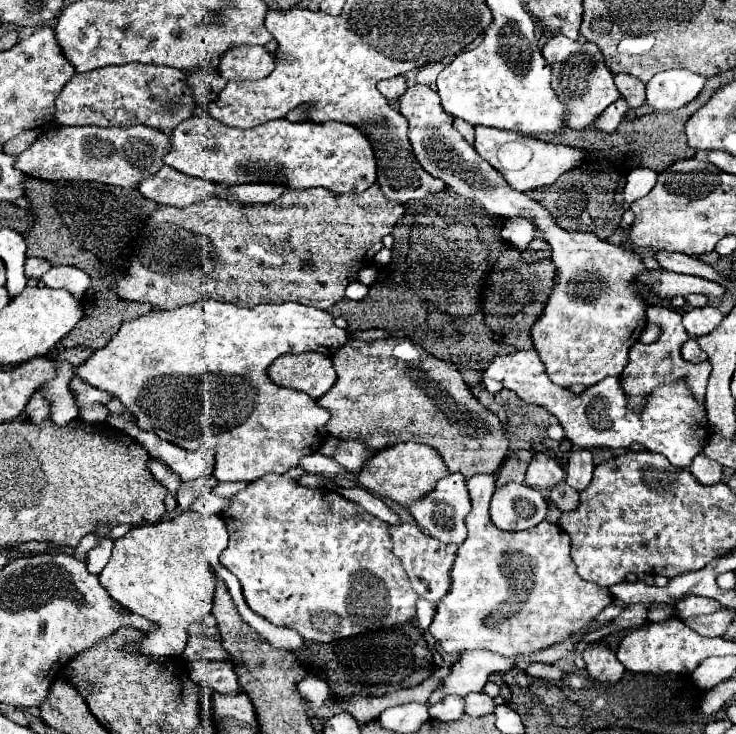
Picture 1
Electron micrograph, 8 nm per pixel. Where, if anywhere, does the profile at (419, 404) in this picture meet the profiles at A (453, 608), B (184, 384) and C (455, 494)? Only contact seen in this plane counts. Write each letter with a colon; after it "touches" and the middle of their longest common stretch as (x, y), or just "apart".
A: touches (481, 473)
B: touches (329, 418)
C: touches (460, 474)

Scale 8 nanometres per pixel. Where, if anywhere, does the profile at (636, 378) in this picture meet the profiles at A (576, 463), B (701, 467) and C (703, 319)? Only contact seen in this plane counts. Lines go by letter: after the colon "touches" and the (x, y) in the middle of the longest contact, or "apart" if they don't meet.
A: apart
B: apart
C: touches (684, 327)

